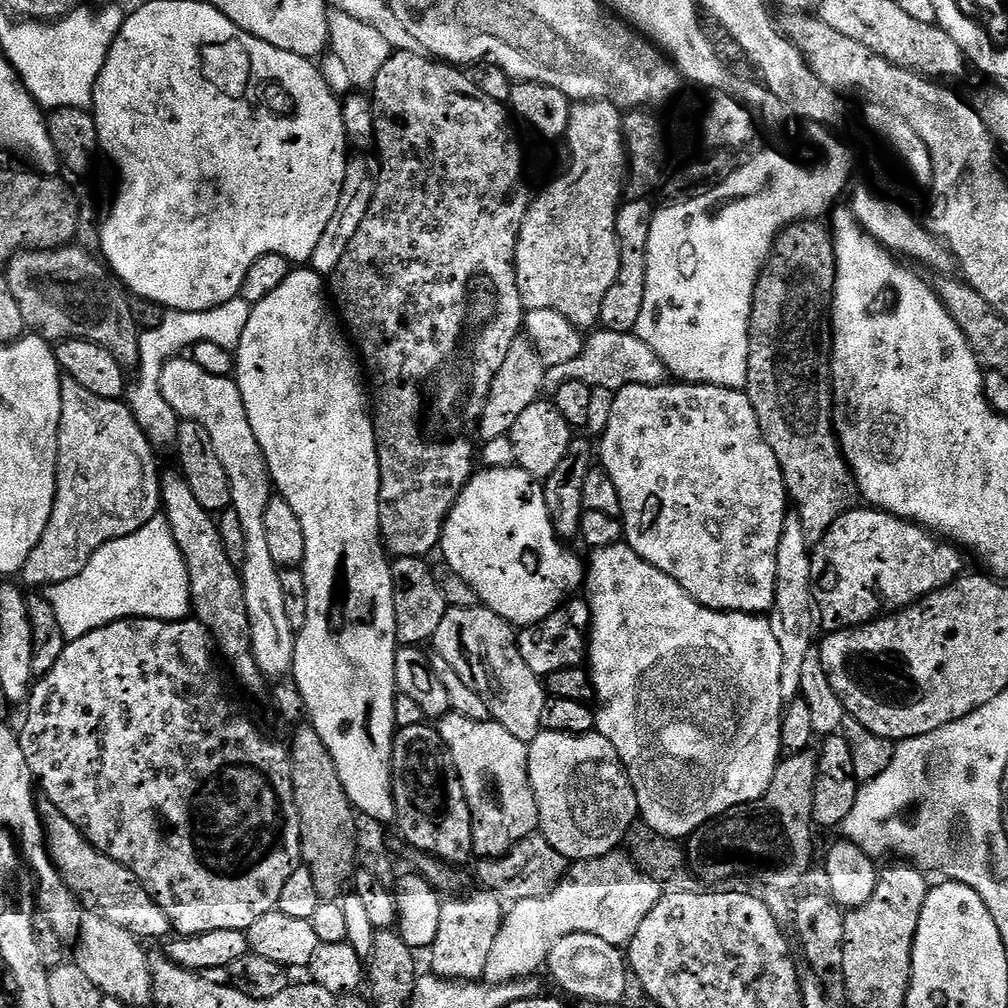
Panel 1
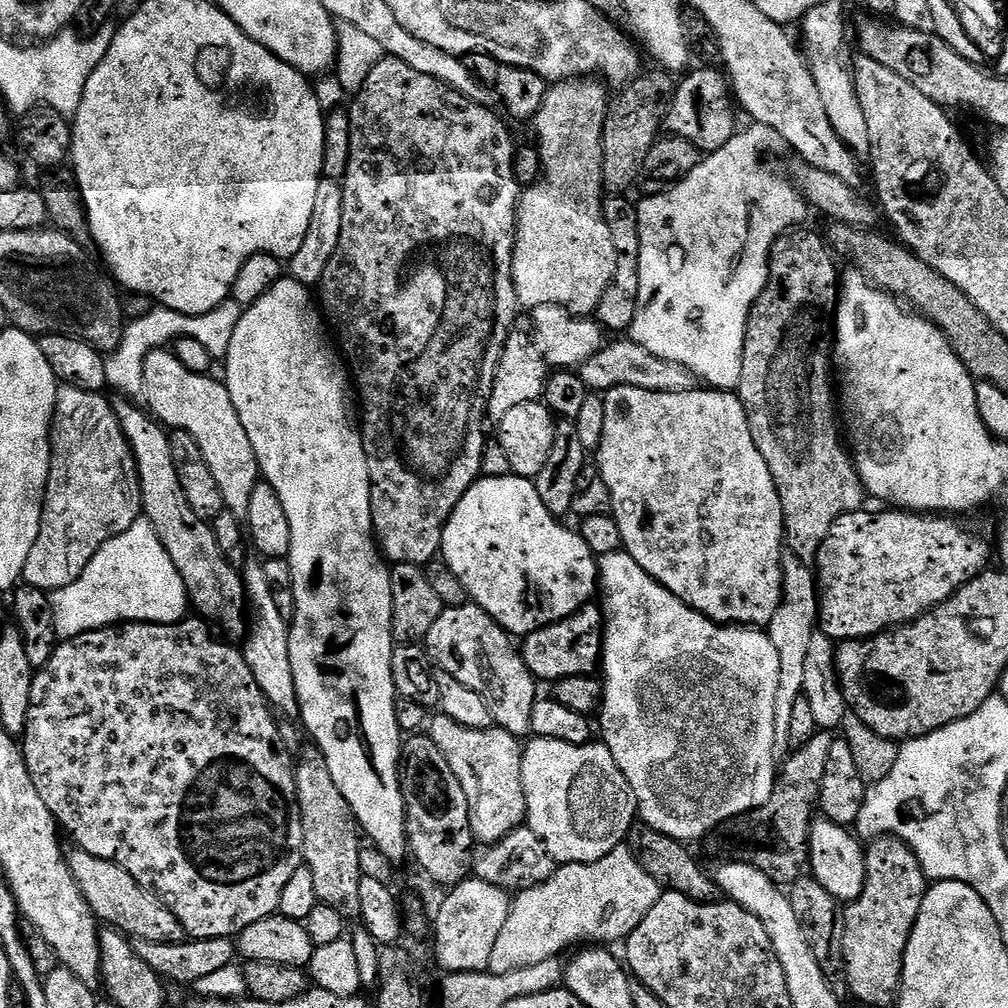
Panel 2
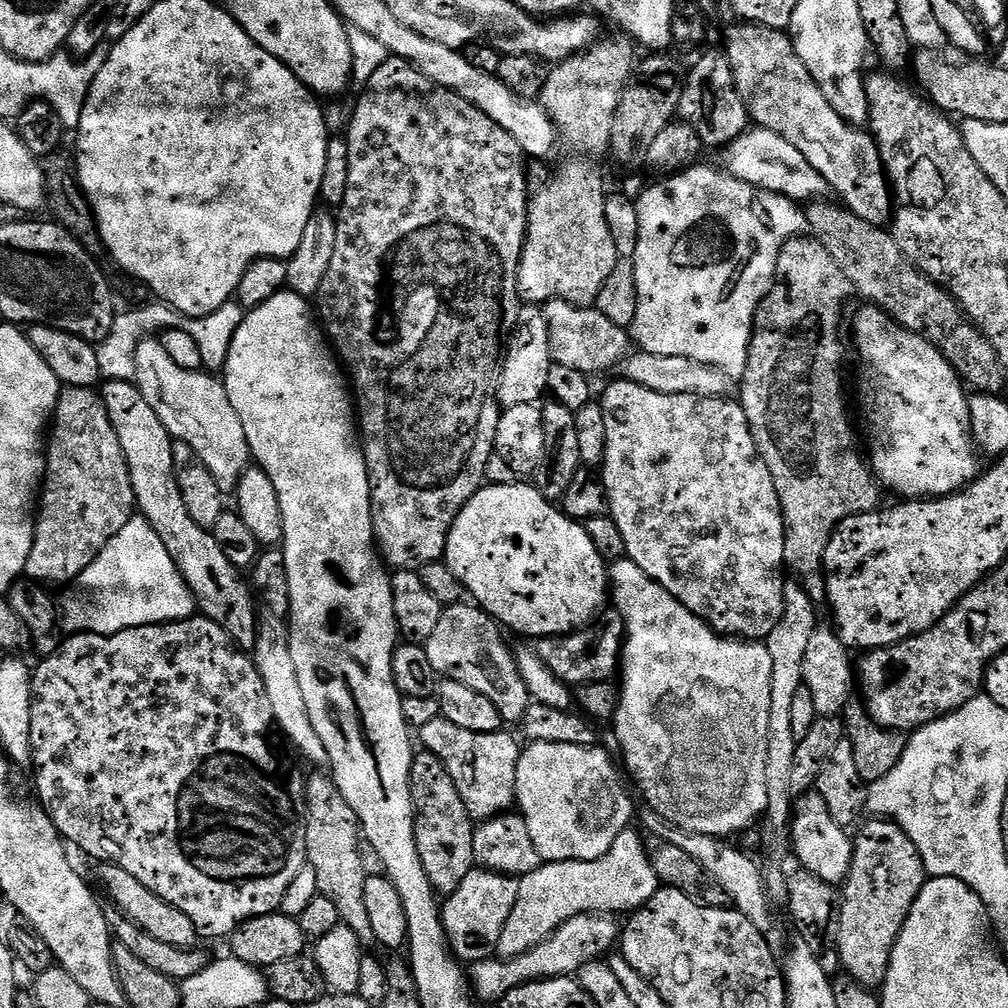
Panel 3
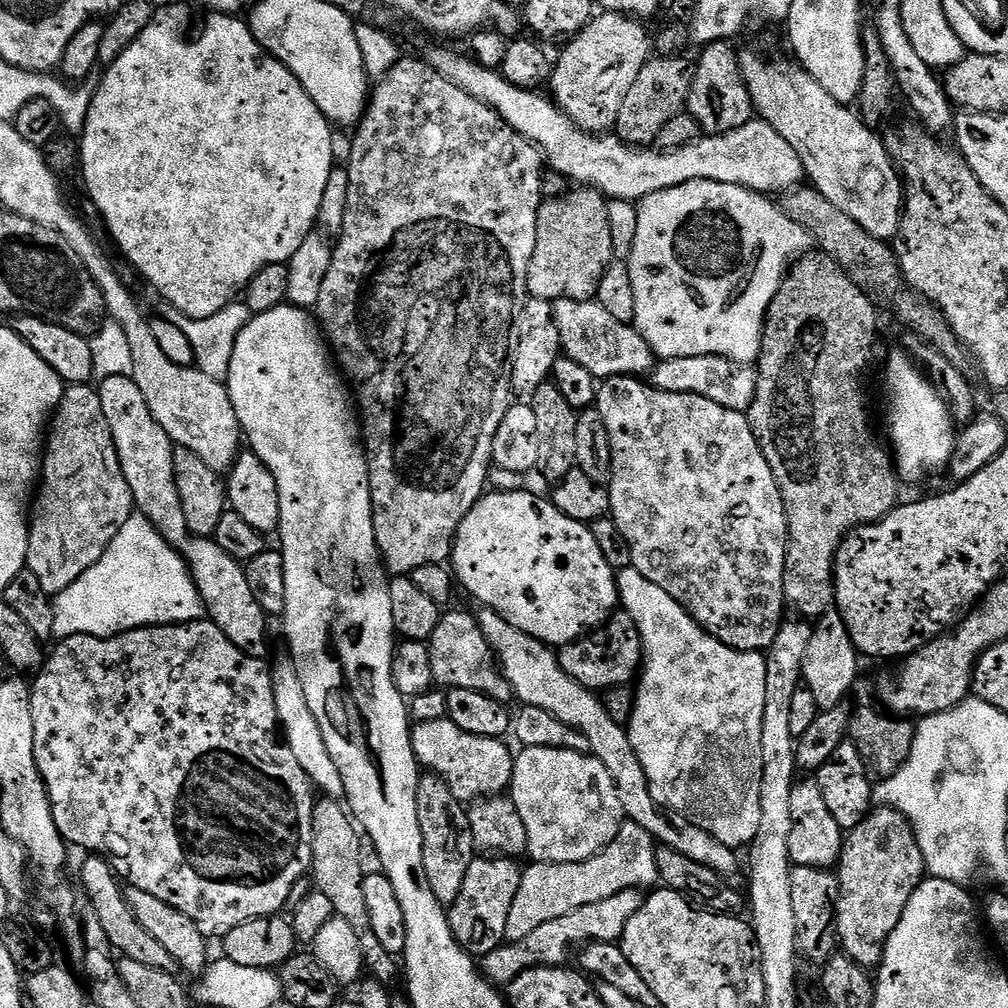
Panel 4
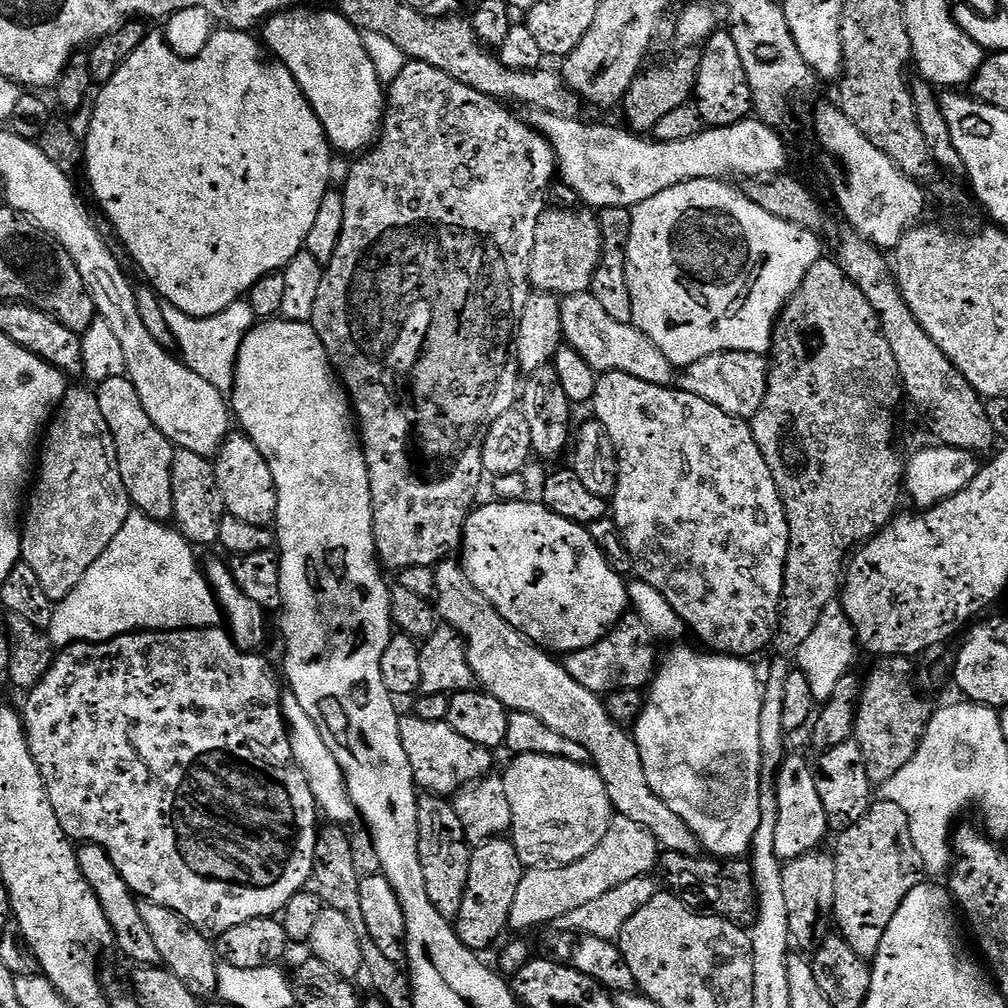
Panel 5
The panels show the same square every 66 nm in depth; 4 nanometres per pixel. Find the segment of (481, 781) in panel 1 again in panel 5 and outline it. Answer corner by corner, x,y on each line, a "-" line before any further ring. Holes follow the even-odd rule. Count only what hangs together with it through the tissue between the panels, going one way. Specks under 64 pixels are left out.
414,714
405,715
400,721
400,737
402,750
406,750
406,758
410,758
414,770
417,789
425,793
448,798
461,786
473,784
493,771
493,753
478,746
478,742
462,738
462,734
451,728
447,720
426,722

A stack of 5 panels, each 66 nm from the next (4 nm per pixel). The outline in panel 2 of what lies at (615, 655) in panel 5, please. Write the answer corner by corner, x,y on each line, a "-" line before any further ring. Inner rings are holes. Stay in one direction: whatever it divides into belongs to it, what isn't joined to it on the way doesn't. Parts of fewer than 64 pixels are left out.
599,603
582,605
572,616
534,630
522,640
526,666
537,681
555,682
562,678
593,675
601,667
604,651
604,609

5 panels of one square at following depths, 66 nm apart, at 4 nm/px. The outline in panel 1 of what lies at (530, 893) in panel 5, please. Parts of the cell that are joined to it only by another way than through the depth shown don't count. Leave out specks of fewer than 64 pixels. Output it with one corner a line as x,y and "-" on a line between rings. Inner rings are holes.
617,850
593,860
575,861
569,867
568,873
561,878
560,885
550,890
550,894
517,900
505,911
504,925
498,930
498,938
494,938
494,947
490,949
486,962
483,983
505,984
511,980
524,980
527,976
537,975
547,965
550,950
554,950
556,943
566,938
566,934
598,934
598,938
606,938
606,942
627,946
634,934
638,934
638,926
642,926
646,914
654,910
661,895
660,884
642,872
632,861
632,857
623,851

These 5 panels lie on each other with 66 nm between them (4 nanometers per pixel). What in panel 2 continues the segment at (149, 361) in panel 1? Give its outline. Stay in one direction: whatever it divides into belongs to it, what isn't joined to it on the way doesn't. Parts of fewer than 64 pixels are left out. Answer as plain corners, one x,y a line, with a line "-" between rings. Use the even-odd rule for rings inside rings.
229,298
201,316
187,316
169,308
153,307
153,312
140,316
137,320
129,319
124,325
122,342
112,352
107,353
104,365
106,366
106,382
111,391
116,391
124,398
139,397
144,391
144,363
149,352
163,349
180,339
181,336
198,338
206,350
214,358
227,357
230,350
230,338
234,338
234,330
240,321
241,305

